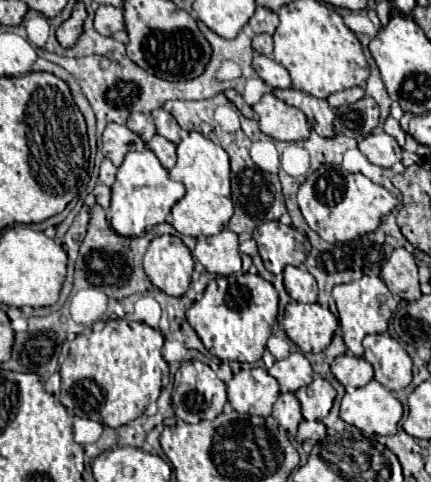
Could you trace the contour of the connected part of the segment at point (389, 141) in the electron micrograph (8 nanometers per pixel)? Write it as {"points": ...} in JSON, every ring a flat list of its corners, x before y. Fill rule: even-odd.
{"points":[[379,130,369,134,359,142,359,150,377,166,391,168,395,162,401,160,401,148,393,136]]}

